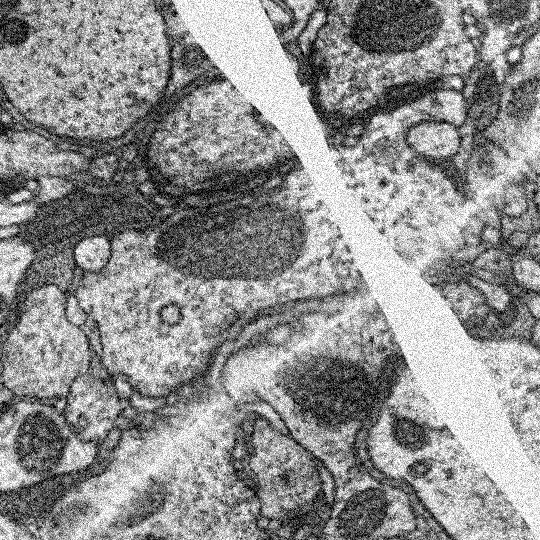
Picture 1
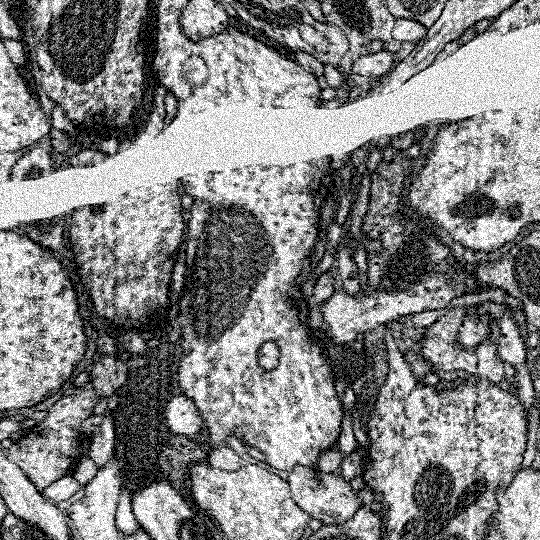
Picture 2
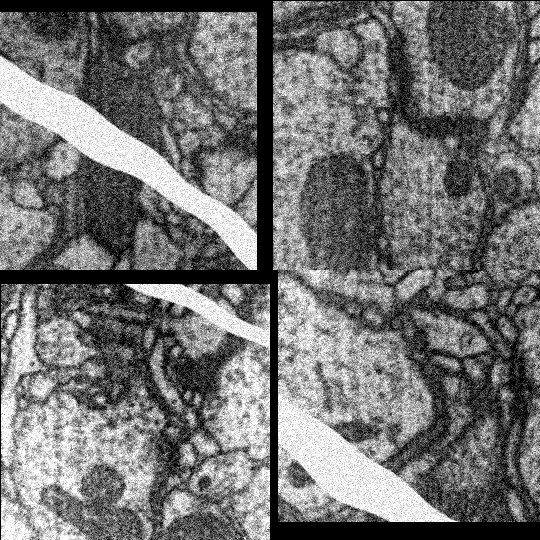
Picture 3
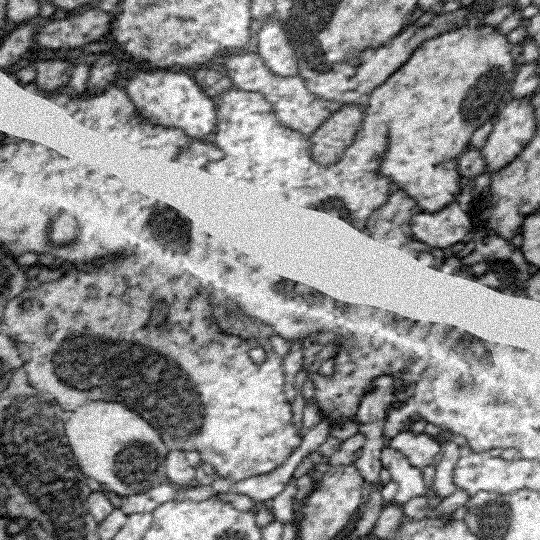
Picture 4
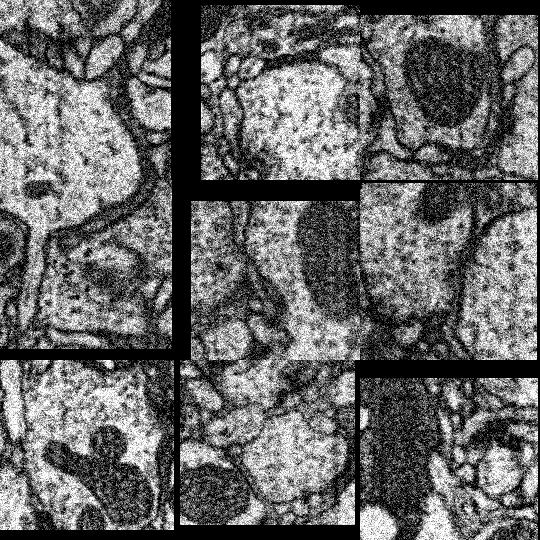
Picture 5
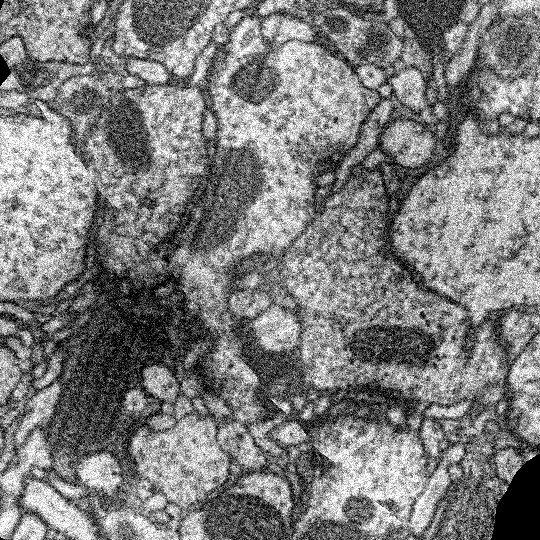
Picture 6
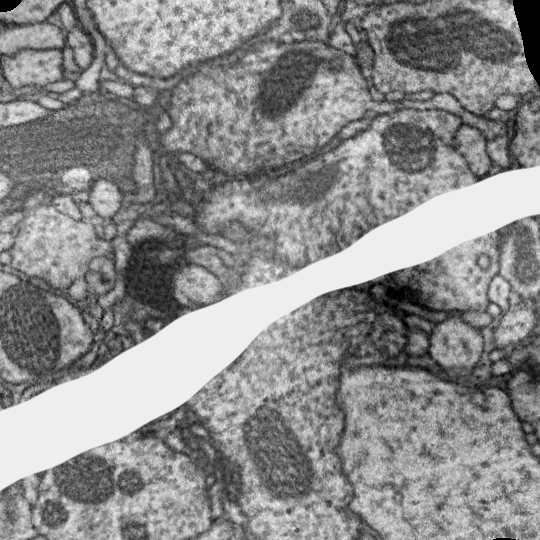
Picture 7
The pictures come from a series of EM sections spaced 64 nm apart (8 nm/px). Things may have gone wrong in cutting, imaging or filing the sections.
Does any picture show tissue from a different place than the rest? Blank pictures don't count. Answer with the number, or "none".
4

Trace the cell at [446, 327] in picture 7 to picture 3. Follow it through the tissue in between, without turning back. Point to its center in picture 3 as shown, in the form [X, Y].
[446, 332]

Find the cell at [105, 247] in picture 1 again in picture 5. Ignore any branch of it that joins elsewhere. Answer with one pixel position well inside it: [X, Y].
[349, 387]

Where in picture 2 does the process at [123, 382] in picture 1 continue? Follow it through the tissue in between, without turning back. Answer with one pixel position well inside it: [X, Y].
[329, 462]

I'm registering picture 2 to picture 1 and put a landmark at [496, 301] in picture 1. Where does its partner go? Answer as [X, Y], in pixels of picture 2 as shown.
[404, 142]

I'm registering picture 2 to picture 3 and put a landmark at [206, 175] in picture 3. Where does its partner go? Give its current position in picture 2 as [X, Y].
[60, 456]

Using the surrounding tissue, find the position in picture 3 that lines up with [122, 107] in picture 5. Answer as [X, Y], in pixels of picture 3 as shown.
[423, 340]

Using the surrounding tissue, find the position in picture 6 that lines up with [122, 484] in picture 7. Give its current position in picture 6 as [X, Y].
[355, 518]

